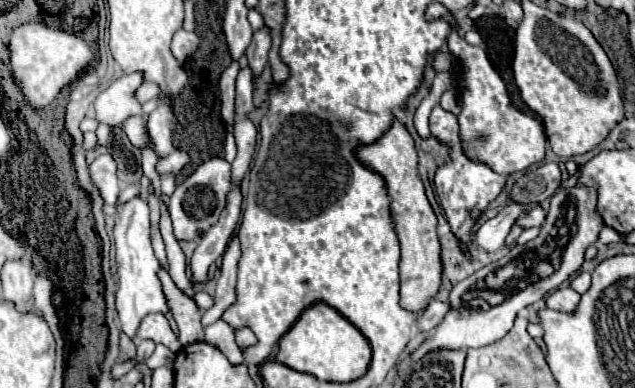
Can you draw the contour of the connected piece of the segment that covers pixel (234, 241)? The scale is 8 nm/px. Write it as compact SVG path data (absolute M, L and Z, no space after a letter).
M234 233L230 243L228 243L228 249L224 253L224 259L222 259L222 269L220 269L220 279L218 279L218 285L216 285L216 303L212 309L208 309L204 315L202 315L202 327L208 327L210 323L218 321L220 315L222 315L222 309L230 307L234 303L234 285L236 285L236 265L238 265L238 259L240 259L240 241L238 241L238 235Z

